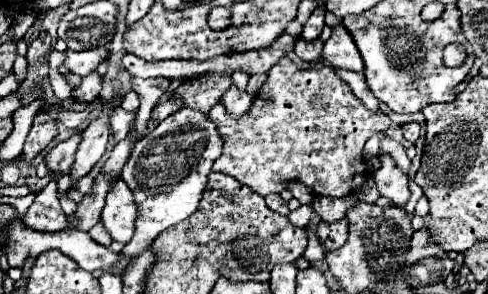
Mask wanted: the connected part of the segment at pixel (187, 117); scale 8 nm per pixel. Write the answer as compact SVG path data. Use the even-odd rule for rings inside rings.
M182 107L166 117L148 137L136 143L122 171L122 179L136 195L138 203L136 233L134 239L124 245L124 255L134 257L142 253L162 231L184 221L198 209L212 163L222 155L222 145L224 139L218 133L218 125L202 111L190 107Z

